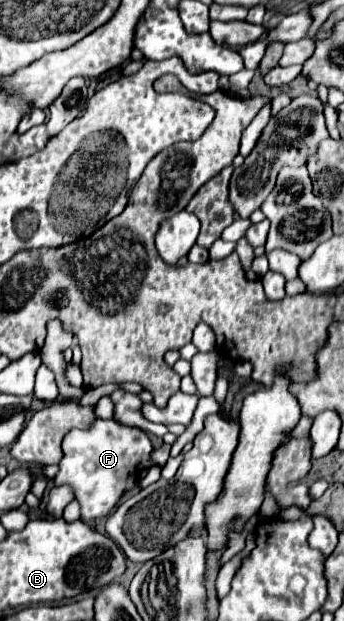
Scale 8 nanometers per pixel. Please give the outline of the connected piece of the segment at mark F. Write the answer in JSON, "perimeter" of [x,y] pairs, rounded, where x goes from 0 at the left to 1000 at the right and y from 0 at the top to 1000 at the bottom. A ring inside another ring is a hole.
{"perimeter":[[[285,675],[262,694],[203,694],[180,710],[180,726],[186,736],[174,742],[174,758],[157,768],[157,781],[209,784],[215,800],[233,807],[244,839],[314,833],[343,816],[360,794],[390,787],[448,749],[448,720],[430,700],[401,688],[372,688],[337,675]]]}

